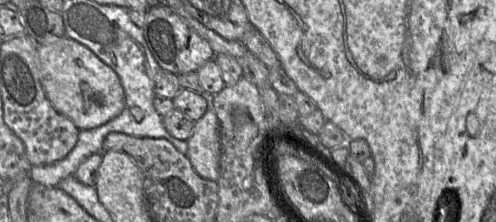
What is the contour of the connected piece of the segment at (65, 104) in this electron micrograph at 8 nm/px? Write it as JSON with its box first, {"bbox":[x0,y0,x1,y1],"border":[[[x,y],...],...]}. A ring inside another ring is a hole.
{"bbox":[38,36,125,130],"border":[[[63,36],[44,45],[38,45],[40,81],[53,107],[67,116],[80,130],[92,129],[118,116],[125,107],[125,93],[116,72],[90,49],[74,39]]]}

